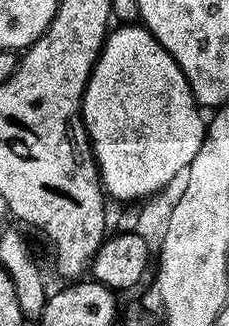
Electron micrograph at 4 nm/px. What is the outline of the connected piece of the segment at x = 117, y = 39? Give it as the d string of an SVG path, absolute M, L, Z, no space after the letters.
M115 26L107 34L106 42L102 44L102 51L98 54L98 60L92 69L86 92L82 98L82 123L86 126L86 134L90 137L90 150L93 151L94 162L98 165L98 178L102 181L103 192L111 200L119 199L122 203L130 203L133 199L146 201L157 194L162 187L168 184L168 181L172 180L175 173L190 166L192 157L196 157L200 145L206 140L206 123L204 122L204 115L203 119L201 115L203 112L200 110L199 104L194 101L194 95L190 92L190 83L184 77L180 65L176 65L174 58L155 41L151 31L146 30L145 26L137 26L118 28Z

